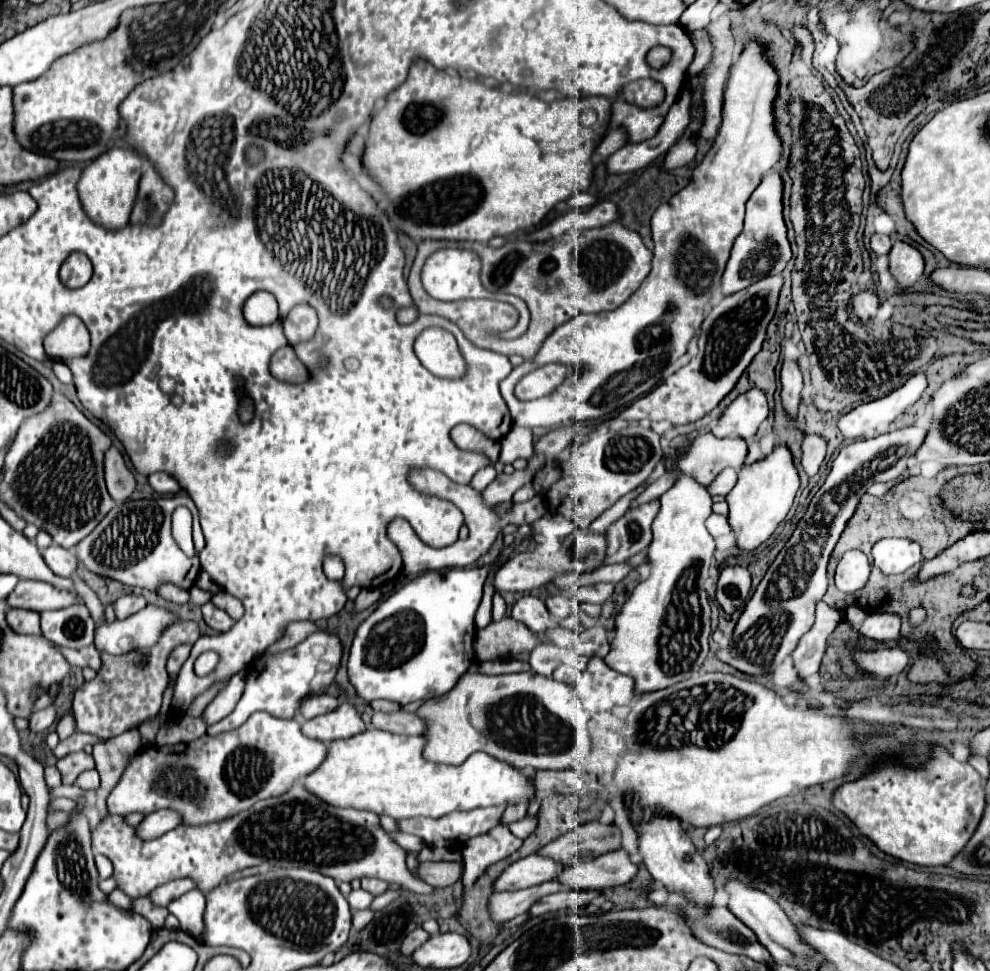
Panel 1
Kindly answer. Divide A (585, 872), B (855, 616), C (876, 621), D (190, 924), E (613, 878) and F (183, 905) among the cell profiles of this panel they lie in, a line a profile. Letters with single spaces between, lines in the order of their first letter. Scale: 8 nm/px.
A E
B
C
D F

